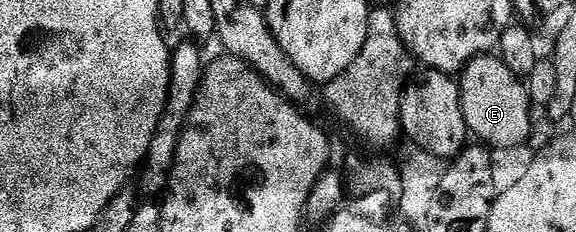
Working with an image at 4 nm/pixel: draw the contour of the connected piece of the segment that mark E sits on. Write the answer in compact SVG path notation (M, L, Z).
M496 55L476 57L465 65L458 77L462 115L468 124L468 132L477 142L488 147L508 148L523 145L529 140L534 124L534 106L528 100L525 82L506 67Z

